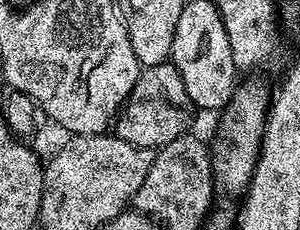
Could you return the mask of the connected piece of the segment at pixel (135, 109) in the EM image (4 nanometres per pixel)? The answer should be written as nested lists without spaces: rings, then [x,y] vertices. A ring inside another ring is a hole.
[[[173,62],[145,66],[139,72],[136,85],[129,93],[121,113],[115,118],[114,133],[125,142],[154,151],[183,136],[192,115],[193,105]]]

